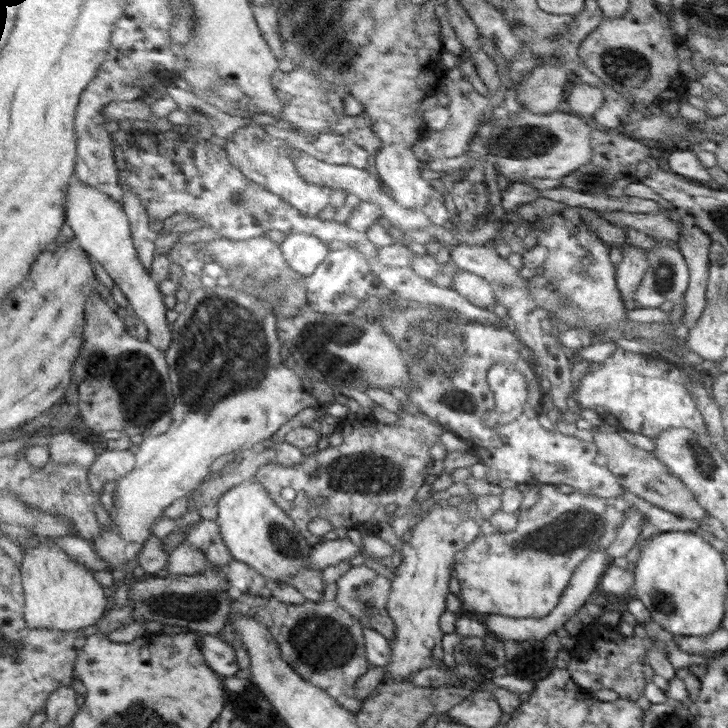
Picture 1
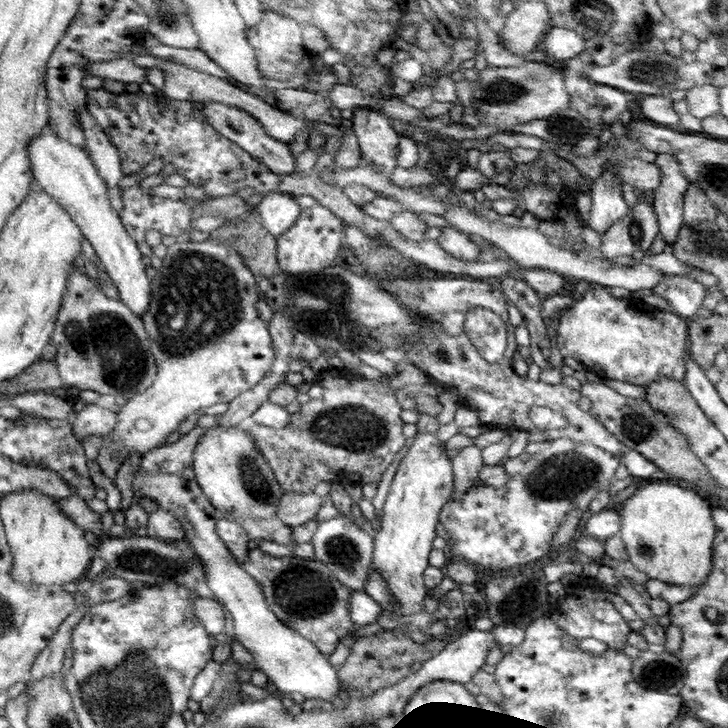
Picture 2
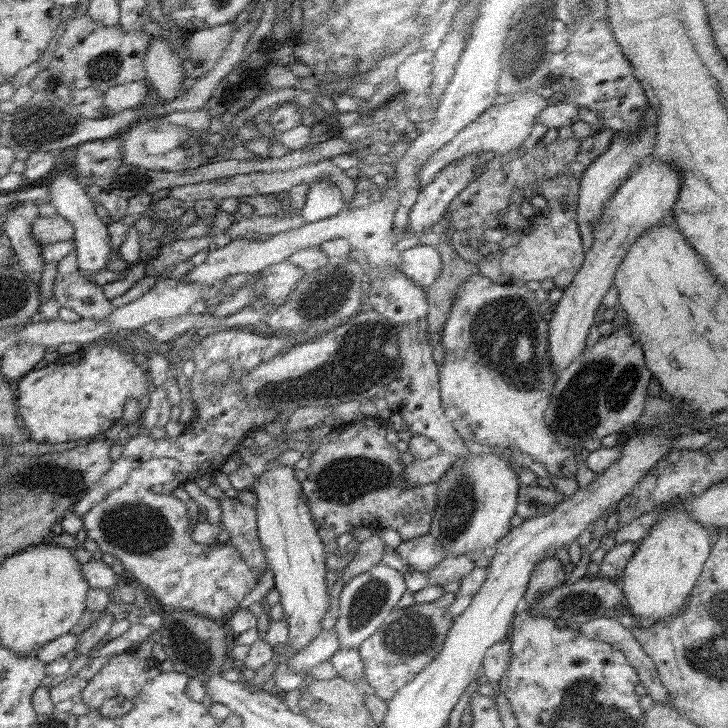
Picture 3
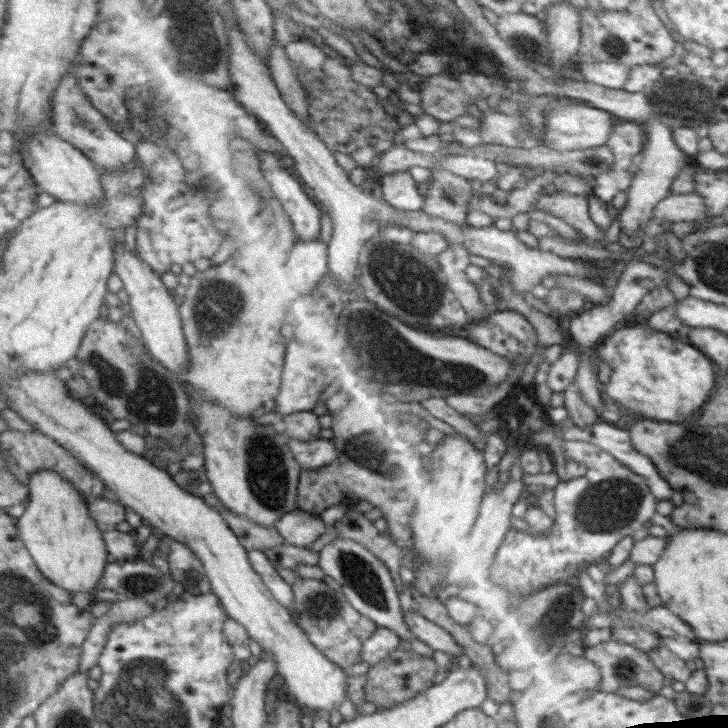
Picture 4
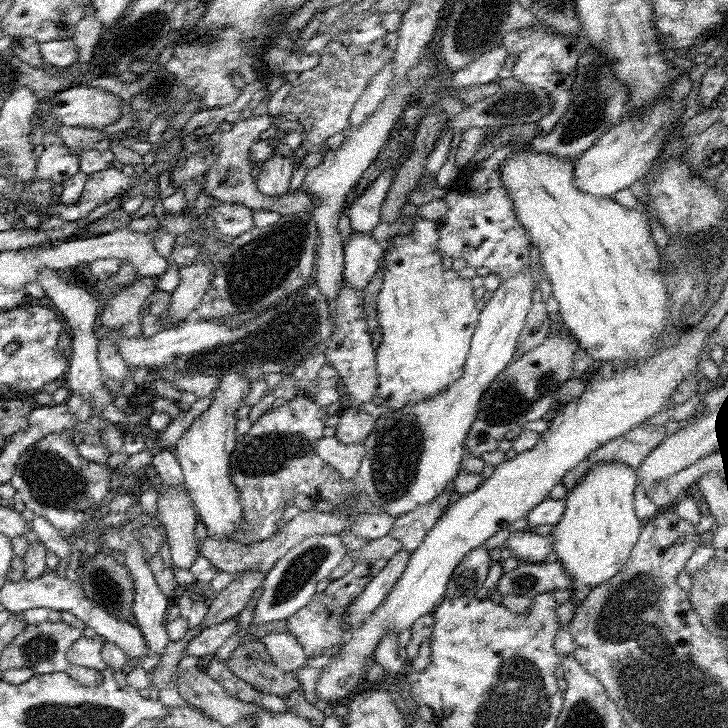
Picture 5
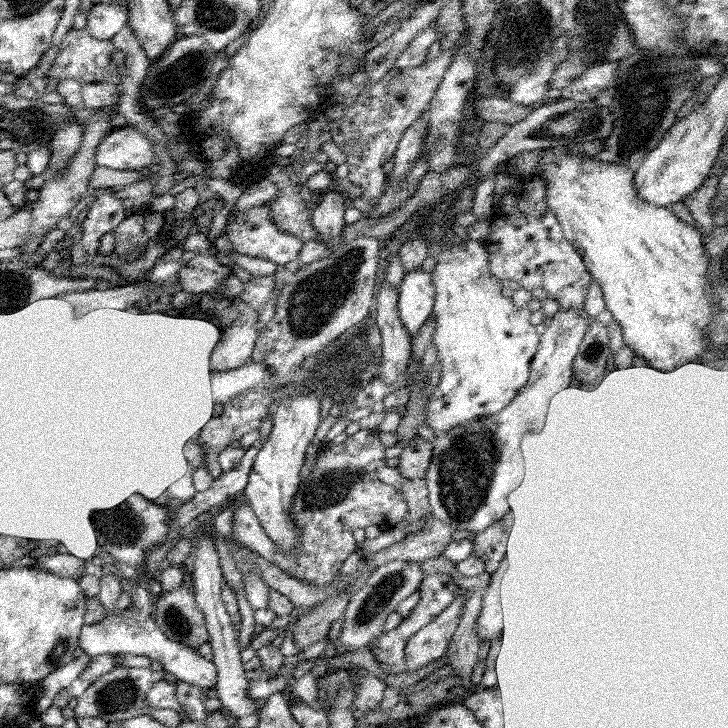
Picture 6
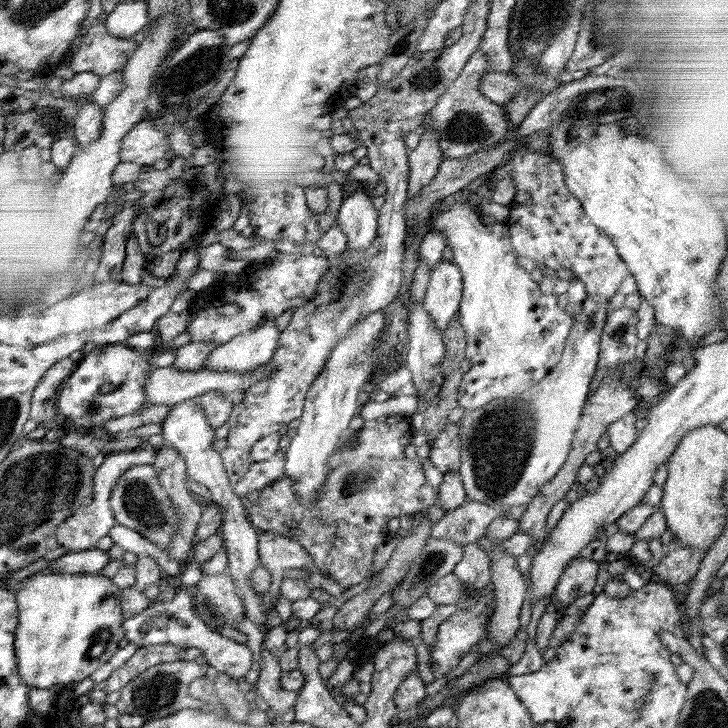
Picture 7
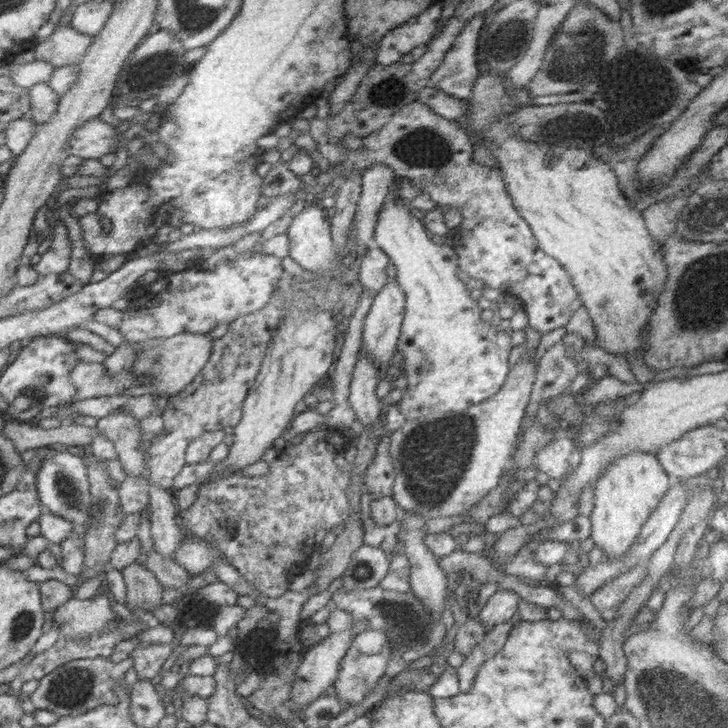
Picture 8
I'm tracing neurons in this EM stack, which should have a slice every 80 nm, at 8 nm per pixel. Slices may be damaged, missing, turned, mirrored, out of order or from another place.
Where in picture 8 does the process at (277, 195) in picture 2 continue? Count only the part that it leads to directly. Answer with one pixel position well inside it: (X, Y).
(383, 325)

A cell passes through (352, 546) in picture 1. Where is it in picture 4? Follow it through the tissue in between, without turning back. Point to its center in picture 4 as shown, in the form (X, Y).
(299, 528)

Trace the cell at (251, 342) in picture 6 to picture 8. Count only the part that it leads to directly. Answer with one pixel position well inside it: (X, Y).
(170, 365)

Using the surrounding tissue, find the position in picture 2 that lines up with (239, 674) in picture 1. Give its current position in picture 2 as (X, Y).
(223, 630)

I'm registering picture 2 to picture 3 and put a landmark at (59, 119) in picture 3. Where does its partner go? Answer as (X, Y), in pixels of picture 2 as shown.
(638, 64)

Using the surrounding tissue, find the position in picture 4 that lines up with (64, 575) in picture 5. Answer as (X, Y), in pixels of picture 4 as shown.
(602, 597)

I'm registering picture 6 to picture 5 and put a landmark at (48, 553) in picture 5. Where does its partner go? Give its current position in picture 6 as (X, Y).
(121, 596)

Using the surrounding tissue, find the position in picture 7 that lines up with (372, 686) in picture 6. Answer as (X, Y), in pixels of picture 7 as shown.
(411, 671)

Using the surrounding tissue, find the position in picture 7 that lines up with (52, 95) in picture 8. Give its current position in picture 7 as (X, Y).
(93, 106)

